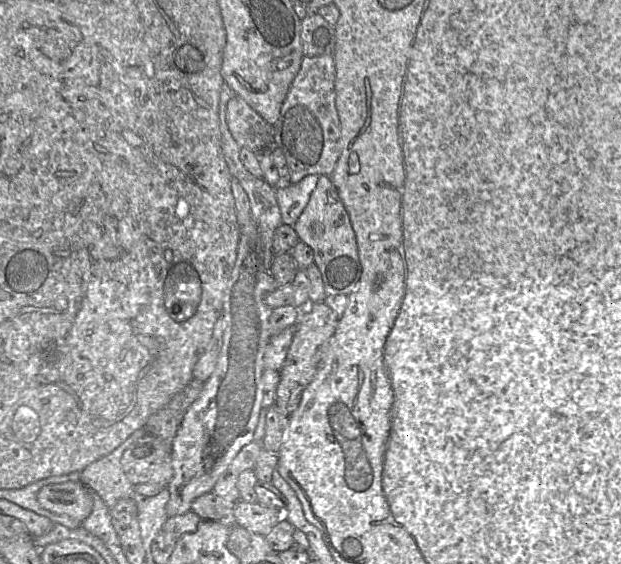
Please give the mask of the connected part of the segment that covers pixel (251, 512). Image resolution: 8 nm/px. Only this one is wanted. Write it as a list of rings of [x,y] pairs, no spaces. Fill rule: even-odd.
[[[239,500],[234,506],[235,525],[262,536],[267,535],[283,517],[281,511],[268,508],[259,503]]]

